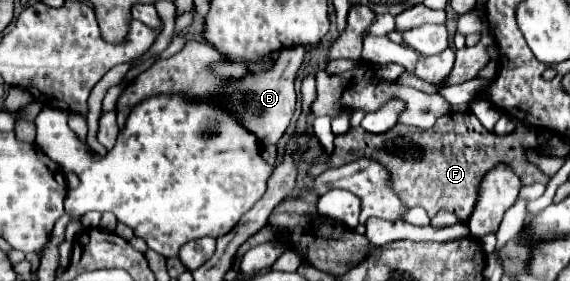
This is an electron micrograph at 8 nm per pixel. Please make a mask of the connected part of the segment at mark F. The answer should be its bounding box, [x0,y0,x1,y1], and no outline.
[309,112,551,220]

